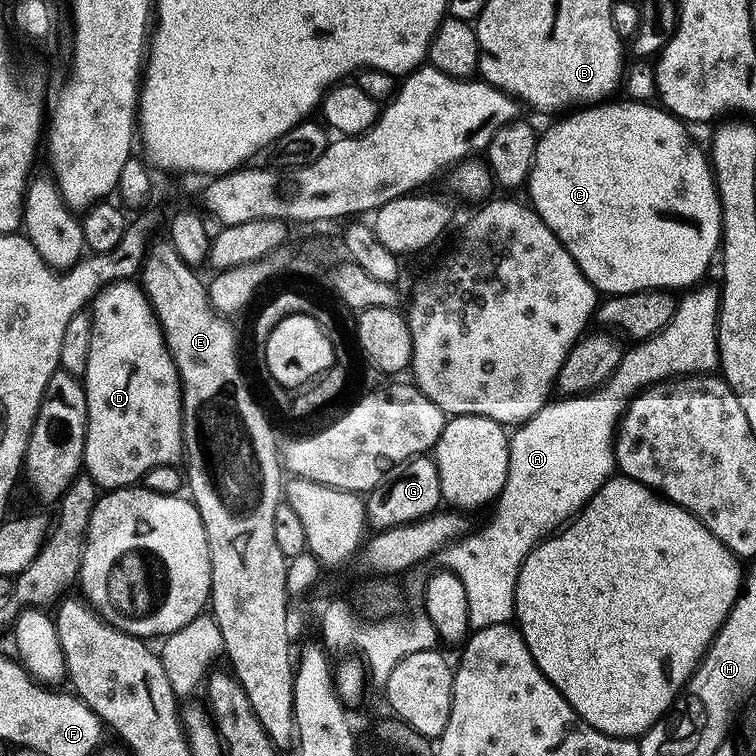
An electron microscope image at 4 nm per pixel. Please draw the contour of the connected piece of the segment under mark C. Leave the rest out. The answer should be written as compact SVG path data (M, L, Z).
M605 102L605 103L603 103L603 104L601 104L601 105L599 105L599 106L588 106L588 107L585 107L585 108L584 108L584 109L583 109L583 110L580 110L580 111L577 111L577 112L576 112L576 113L575 113L575 114L572 114L572 115L569 115L569 116L568 116L568 117L567 117L567 118L564 118L564 119L568 119L568 118L569 118L569 120L564 120L564 121L562 121L562 122L561 122L561 124L556 124L556 125L554 125L554 126L553 126L553 128L552 128L552 129L550 129L550 130L549 130L549 132L548 132L548 133L546 133L546 134L545 134L545 132L544 132L544 133L543 133L543 135L541 135L541 136L540 136L540 137L539 137L539 144L538 144L538 146L537 146L537 154L536 154L536 157L535 157L535 158L534 158L534 162L533 162L533 168L532 168L532 173L530 173L530 174L529 174L529 178L528 178L528 182L527 182L527 185L526 185L526 193L527 193L527 192L528 192L528 196L529 196L529 198L528 198L528 197L527 197L527 199L528 199L528 200L529 200L529 201L530 201L530 204L531 204L531 207L532 207L532 208L533 208L533 209L534 209L534 210L535 210L535 211L536 211L536 213L537 213L537 214L539 214L539 215L540 215L540 217L541 217L541 218L542 218L542 222L546 222L546 226L547 226L547 227L548 227L548 228L549 228L549 229L550 229L550 230L551 230L551 231L552 231L552 232L553 232L553 234L554 234L554 235L555 235L555 236L556 236L556 237L557 237L557 238L558 238L558 242L562 242L562 246L566 246L566 250L567 250L567 251L568 251L568 253L569 253L569 254L570 254L570 258L574 258L574 262L578 262L578 266L579 266L579 267L580 267L580 269L581 269L581 270L582 270L582 274L586 274L586 278L587 278L587 279L588 279L588 281L590 281L590 283L591 283L591 284L592 284L592 285L594 285L594 286L595 286L595 288L596 288L596 291L597 291L597 293L600 293L600 294L607 294L607 295L608 295L608 296L609 296L609 297L615 297L615 296L624 296L624 295L634 295L634 294L635 294L635 292L648 292L648 291L658 291L658 290L660 290L660 289L665 289L665 290L677 290L677 289L676 289L676 288L686 288L686 289L684 289L684 290L692 290L692 289L695 289L695 288L696 288L696 287L697 287L697 286L695 286L695 284L696 284L696 283L698 283L698 282L699 282L699 280L700 280L700 279L702 279L702 278L703 278L703 276L704 276L704 275L706 275L706 274L707 274L707 272L708 272L708 271L710 271L710 270L711 270L711 268L712 268L712 259L714 259L714 258L715 258L715 256L716 256L716 259L717 259L717 256L718 256L718 253L719 253L719 252L720 252L720 251L721 251L721 248L722 248L722 237L723 237L723 235L724 235L724 215L723 215L723 214L722 214L722 205L721 205L721 204L720 204L720 196L719 196L719 190L718 190L718 189L717 189L717 188L716 188L716 177L715 177L715 176L714 176L714 175L713 175L713 166L712 166L712 164L711 164L711 163L710 163L710 160L709 160L709 157L708 157L708 156L707 156L707 155L706 155L706 152L705 152L705 149L704 149L704 152L703 152L703 150L702 150L702 149L700 149L700 148L699 148L699 146L698 146L698 145L696 145L696 144L695 144L695 142L694 142L694 141L692 141L692 136L691 136L691 134L690 134L690 133L688 133L688 132L691 132L691 131L689 131L689 129L688 129L688 128L687 128L687 127L686 127L686 125L685 125L685 123L684 123L684 121L683 121L683 120L677 120L677 119L676 119L676 117L675 117L675 116L673 116L673 115L672 115L672 113L671 113L671 112L669 112L669 111L667 111L667 110L665 110L665 109L664 109L664 108L663 108L663 107L660 107L660 106L655 106L655 107L656 107L656 108L651 108L651 107L652 107L652 106L653 106L653 105L652 105L652 104L651 104L651 103L648 103L648 102L627 102L627 103L628 103L628 104L616 104L616 103L617 103L617 102Z

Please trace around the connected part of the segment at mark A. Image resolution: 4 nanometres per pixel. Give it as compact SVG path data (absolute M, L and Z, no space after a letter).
M689 293L685 295L688 296L685 300L683 298L679 301L676 317L664 331L650 340L637 343L633 352L632 349L625 351L624 361L604 387L588 393L587 396L560 398L549 402L533 420L519 425L511 433L508 485L504 487L504 493L495 505L497 508L492 521L476 533L473 531L456 543L449 544L438 556L439 567L462 578L462 586L466 586L473 629L486 630L490 626L512 624L516 620L516 587L526 558L540 543L579 516L598 490L615 475L616 433L628 403L644 389L653 388L663 380L674 380L677 376L703 376L719 369L720 306L716 302L708 304L707 296L698 293Z

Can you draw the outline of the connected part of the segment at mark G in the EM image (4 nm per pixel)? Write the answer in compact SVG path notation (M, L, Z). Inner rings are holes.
M428 454L418 456L393 468L373 492L367 493L366 520L371 527L373 524L376 530L417 524L418 521L433 515L441 507L443 498L442 482L435 459Z

